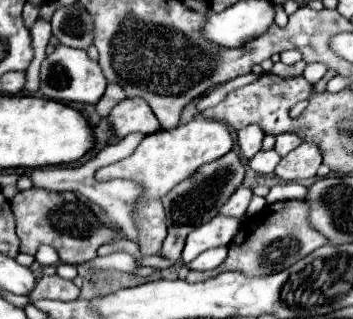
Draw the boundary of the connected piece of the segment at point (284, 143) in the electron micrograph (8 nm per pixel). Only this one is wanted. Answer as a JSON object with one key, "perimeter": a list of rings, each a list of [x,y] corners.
{"perimeter":[[[280,134],[276,136],[276,146],[274,150],[280,154],[280,156],[286,156],[288,152],[292,152],[302,140],[296,136],[296,134]]]}

